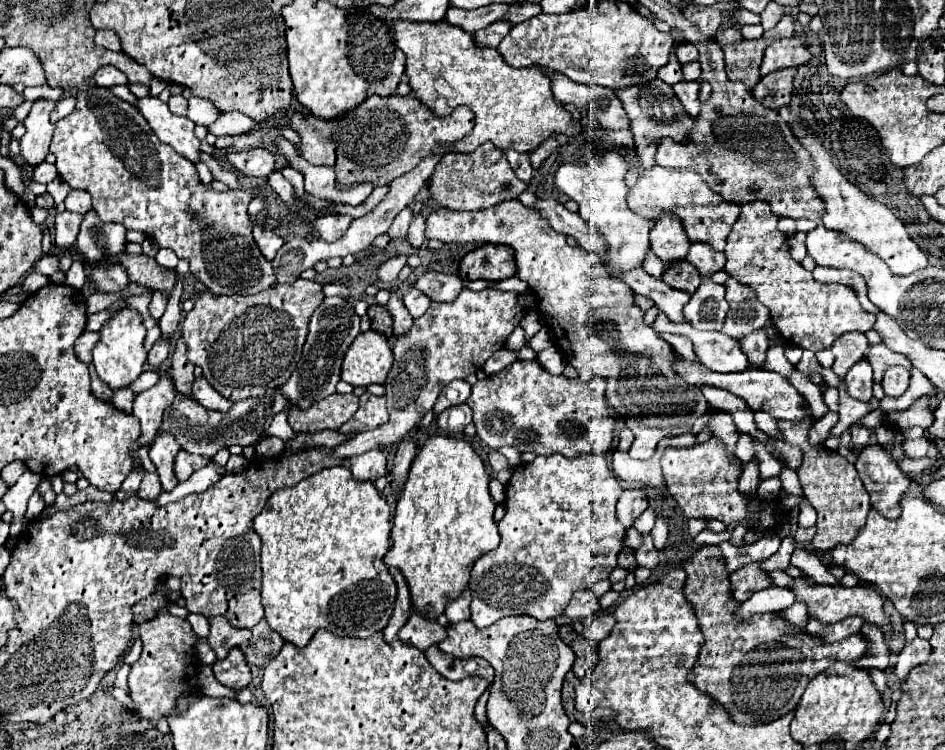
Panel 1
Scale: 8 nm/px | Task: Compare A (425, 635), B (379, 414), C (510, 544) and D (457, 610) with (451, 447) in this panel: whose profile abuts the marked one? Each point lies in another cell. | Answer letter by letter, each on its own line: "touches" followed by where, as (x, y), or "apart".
A: touches (425, 614)
B: apart
C: touches (485, 553)
D: touches (453, 597)

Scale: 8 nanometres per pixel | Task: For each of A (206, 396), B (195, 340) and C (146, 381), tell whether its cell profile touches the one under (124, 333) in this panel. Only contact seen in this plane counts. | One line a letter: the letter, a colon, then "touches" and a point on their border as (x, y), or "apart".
A: apart
B: apart
C: touches (136, 378)

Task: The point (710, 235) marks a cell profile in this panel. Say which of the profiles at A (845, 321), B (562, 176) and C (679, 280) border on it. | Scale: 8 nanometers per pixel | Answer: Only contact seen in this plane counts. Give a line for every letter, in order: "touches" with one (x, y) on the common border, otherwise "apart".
A: touches (731, 227)
B: touches (635, 211)
C: apart

